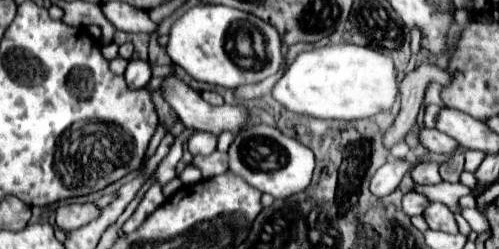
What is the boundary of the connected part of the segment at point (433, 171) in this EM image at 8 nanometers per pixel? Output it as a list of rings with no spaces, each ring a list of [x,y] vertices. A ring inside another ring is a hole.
[[[436,162],[414,166],[412,172],[410,172],[410,178],[414,180],[414,184],[420,184],[420,186],[442,182],[442,178],[440,178],[440,174],[438,174],[438,164],[436,164]]]

